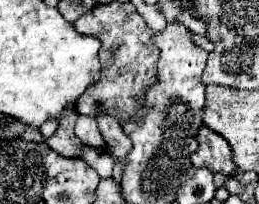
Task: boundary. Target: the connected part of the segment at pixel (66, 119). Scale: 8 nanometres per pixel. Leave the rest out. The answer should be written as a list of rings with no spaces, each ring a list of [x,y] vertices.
[[[71,106],[71,110],[63,110],[63,118],[59,118],[59,128],[57,132],[47,140],[47,144],[59,152],[61,156],[71,156],[71,158],[79,158],[83,154],[85,148],[89,148],[87,144],[83,144],[73,128],[75,128],[75,120],[77,120],[77,110],[75,106]]]

